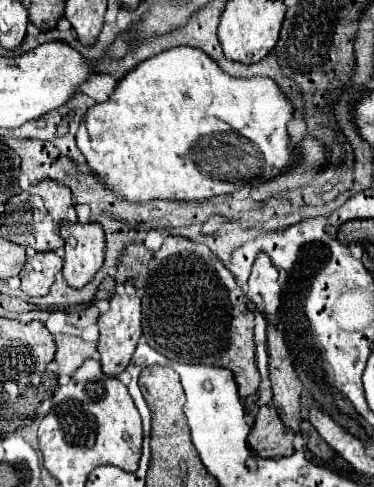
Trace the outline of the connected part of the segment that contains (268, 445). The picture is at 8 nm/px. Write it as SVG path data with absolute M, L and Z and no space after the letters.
M262 406L248 434L248 444L262 458L290 456L294 454L294 436L296 434L282 424L278 412L272 406Z

